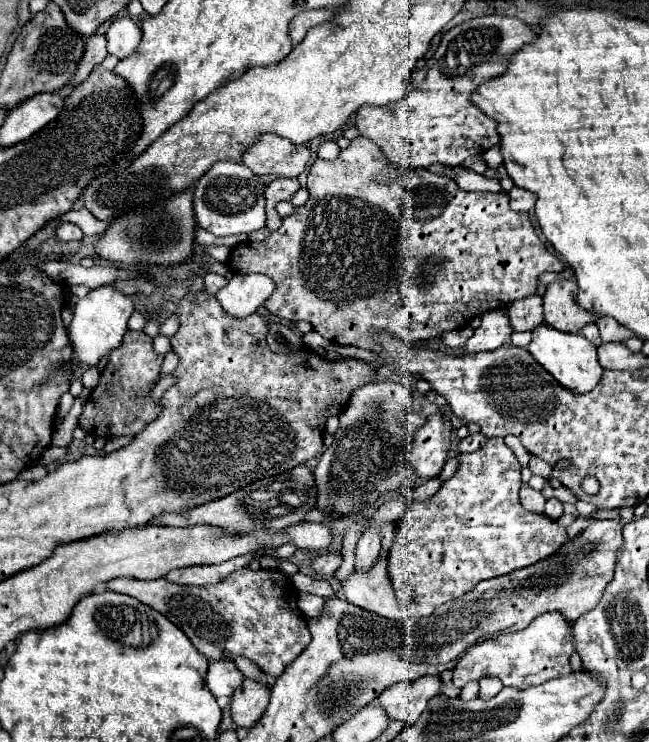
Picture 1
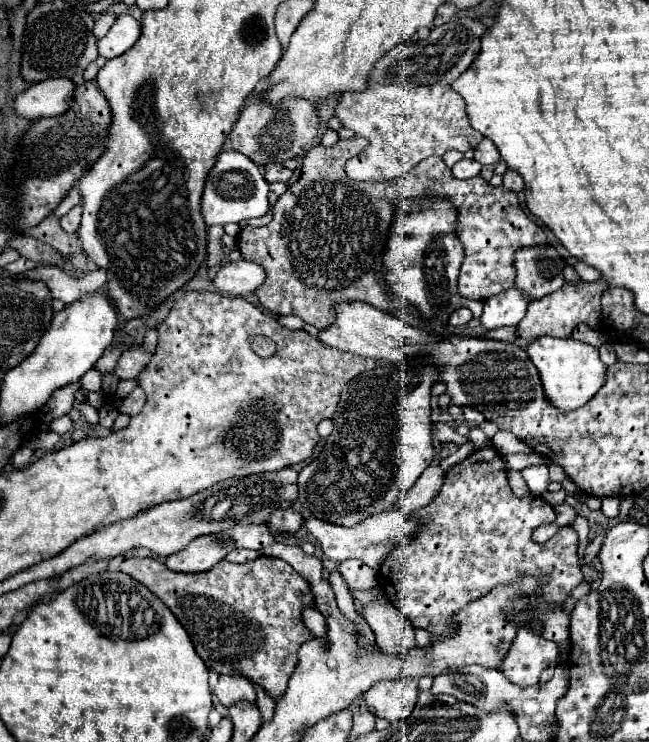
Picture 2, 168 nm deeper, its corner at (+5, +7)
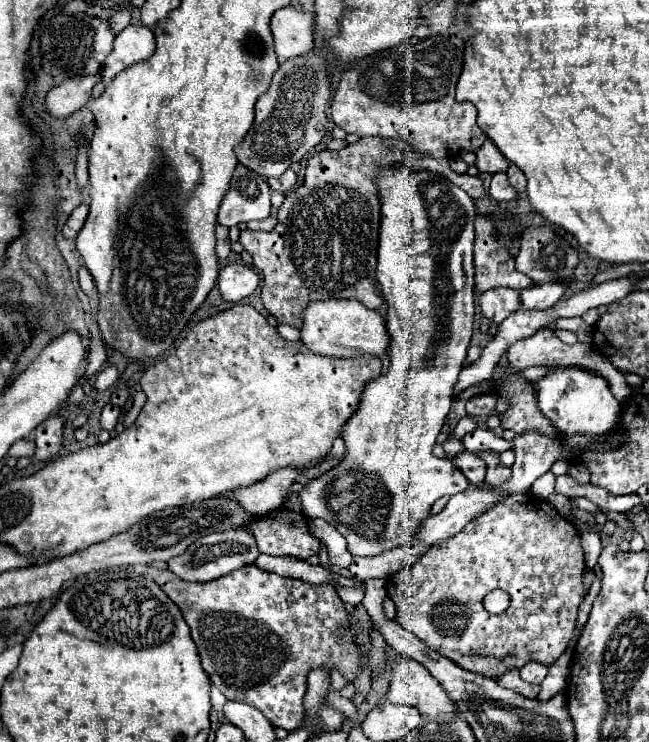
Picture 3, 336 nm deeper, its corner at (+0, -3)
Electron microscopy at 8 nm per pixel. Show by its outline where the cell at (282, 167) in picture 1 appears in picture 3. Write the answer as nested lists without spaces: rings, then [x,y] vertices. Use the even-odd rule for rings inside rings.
[[[311,51],[307,55],[281,63],[267,93],[257,99],[255,123],[251,125],[245,139],[235,147],[239,163],[265,179],[283,175],[293,161],[307,157],[327,135],[329,119],[325,109],[329,99],[331,81],[325,57]]]

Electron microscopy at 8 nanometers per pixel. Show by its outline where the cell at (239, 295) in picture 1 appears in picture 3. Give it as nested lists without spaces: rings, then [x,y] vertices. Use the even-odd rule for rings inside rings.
[[[229,263],[221,269],[219,279],[217,279],[217,287],[219,293],[225,301],[241,301],[245,297],[249,297],[259,285],[259,277],[251,267],[245,265],[237,265],[237,263]]]

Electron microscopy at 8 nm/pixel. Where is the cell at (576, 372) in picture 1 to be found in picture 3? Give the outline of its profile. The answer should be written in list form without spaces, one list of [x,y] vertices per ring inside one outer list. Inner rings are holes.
[[[547,367],[547,375],[537,381],[539,409],[561,433],[603,435],[617,427],[621,403],[613,397],[605,377],[579,367]]]

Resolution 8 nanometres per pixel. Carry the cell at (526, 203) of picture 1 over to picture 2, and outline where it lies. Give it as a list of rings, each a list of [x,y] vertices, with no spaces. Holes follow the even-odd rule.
[[[508,169],[504,173],[504,187],[512,189],[514,193],[520,193],[524,189],[524,181],[522,181],[522,177],[514,169]]]

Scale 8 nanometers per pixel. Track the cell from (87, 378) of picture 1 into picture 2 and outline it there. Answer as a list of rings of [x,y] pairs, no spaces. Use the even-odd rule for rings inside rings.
[[[90,369],[88,373],[84,373],[84,377],[80,379],[80,383],[84,385],[84,389],[88,391],[98,391],[102,385],[102,373],[96,369]]]

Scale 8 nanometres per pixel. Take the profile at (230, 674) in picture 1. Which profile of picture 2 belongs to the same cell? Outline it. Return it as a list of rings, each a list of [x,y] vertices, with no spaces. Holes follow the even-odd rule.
[[[220,675],[218,685],[214,687],[214,695],[224,707],[232,707],[242,701],[256,703],[254,685],[246,677],[238,677],[238,675]]]

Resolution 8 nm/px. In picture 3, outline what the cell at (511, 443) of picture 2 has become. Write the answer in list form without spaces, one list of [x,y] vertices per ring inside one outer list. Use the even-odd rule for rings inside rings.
[[[477,427],[475,431],[467,433],[465,435],[465,441],[463,441],[465,449],[467,451],[495,451],[495,453],[501,453],[501,451],[509,451],[511,449],[511,443],[497,437],[497,434],[488,428]]]

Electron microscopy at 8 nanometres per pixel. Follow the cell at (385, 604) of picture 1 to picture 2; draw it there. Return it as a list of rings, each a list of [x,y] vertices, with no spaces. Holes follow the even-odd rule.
[[[386,597],[366,605],[362,615],[372,627],[376,643],[384,653],[406,657],[414,649],[414,629],[410,621],[400,609],[390,605]]]

